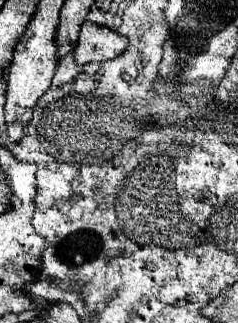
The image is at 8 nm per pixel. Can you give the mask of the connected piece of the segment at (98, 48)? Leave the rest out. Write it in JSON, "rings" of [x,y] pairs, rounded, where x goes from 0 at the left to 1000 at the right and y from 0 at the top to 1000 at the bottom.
{"rings":[[[353,68],[336,93],[328,136],[311,149],[311,180],[328,198],[437,192],[504,173],[538,142],[538,118],[479,99],[454,80],[395,68]]]}

